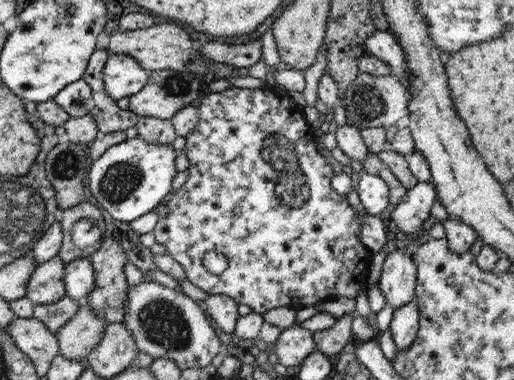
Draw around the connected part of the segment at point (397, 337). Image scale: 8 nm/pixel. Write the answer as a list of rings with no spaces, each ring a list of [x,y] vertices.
[[[413,299],[393,310],[388,330],[397,350],[404,350],[415,339],[418,330],[418,308]]]

